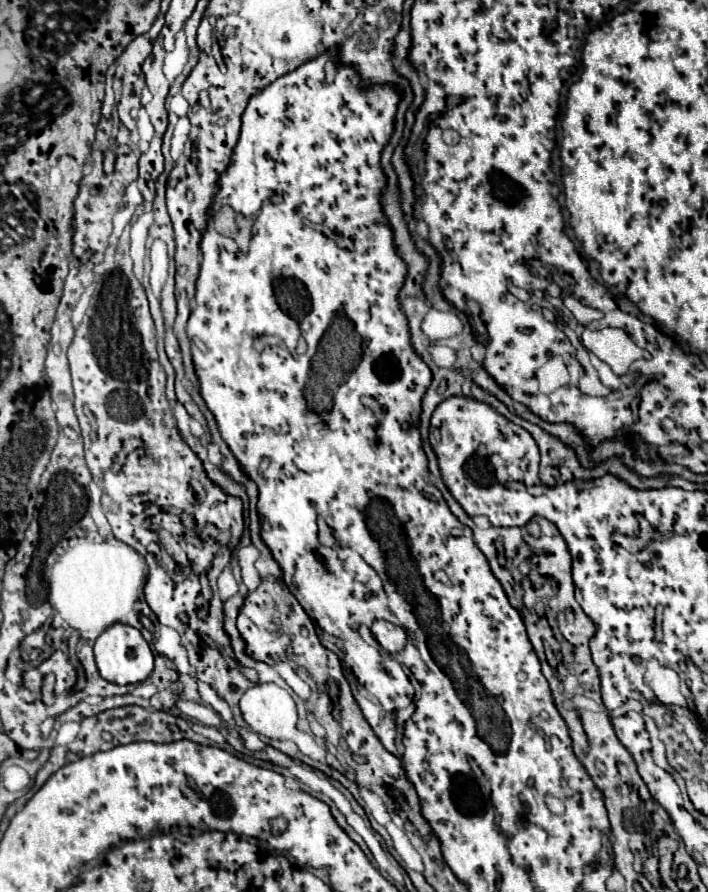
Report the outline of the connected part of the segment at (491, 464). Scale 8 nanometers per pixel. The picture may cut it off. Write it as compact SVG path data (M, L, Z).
M452 396L446 398L432 414L430 444L438 456L444 484L468 516L484 514L490 518L492 526L524 526L534 516L534 496L544 494L546 484L538 478L538 446L522 426L510 422L484 402L466 396Z

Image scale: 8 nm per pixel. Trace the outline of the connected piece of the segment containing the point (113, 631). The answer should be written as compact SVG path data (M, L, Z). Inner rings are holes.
M112 624L100 634L100 638L94 644L94 656L96 656L96 666L100 676L114 684L142 682L152 674L154 668L154 654L148 642L142 638L142 634L136 628L124 624Z

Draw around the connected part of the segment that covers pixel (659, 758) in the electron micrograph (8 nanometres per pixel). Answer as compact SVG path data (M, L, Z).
M653 740L652 756L656 765L663 769L666 769L666 762L668 762L668 760L666 757L664 744L660 740Z

